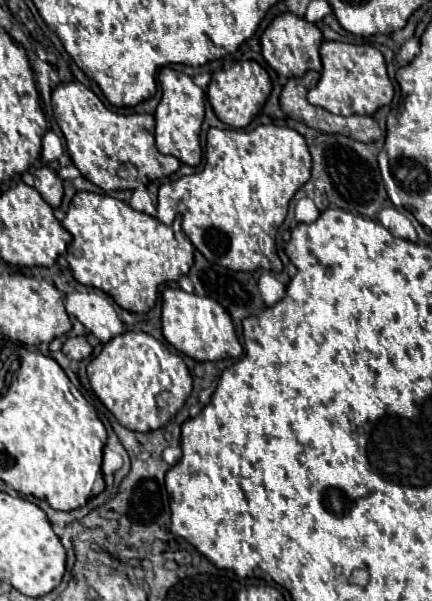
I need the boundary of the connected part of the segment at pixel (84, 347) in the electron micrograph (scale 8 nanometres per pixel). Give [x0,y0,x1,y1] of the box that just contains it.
[63,336,93,360]

